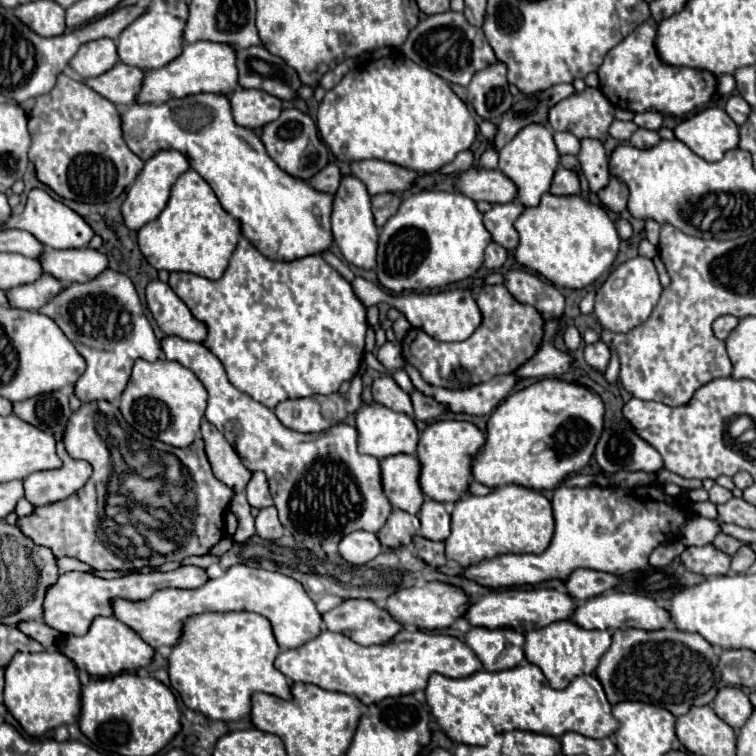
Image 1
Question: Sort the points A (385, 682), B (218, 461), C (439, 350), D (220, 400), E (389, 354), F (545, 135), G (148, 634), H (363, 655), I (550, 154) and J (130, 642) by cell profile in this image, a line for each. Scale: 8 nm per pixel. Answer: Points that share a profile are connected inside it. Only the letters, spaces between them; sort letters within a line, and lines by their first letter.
A H
B
C
D
E
F I
G
J

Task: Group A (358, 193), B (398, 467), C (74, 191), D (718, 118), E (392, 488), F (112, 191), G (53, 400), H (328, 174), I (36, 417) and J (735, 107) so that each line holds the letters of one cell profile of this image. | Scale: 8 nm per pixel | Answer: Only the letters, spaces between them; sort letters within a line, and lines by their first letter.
A
B E
C F
D
G I
H
J

